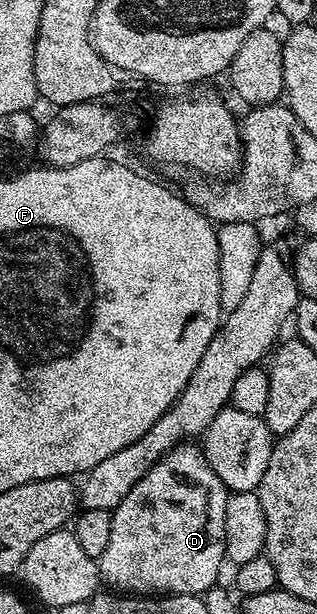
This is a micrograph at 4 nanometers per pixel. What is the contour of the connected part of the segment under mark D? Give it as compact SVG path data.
M184 442L169 450L111 512L113 531L109 533L109 546L105 546L105 554L97 557L102 583L119 594L202 597L204 592L220 583L219 571L225 565L225 502L228 495L227 487L217 474L213 474L213 466L209 466L198 443Z

